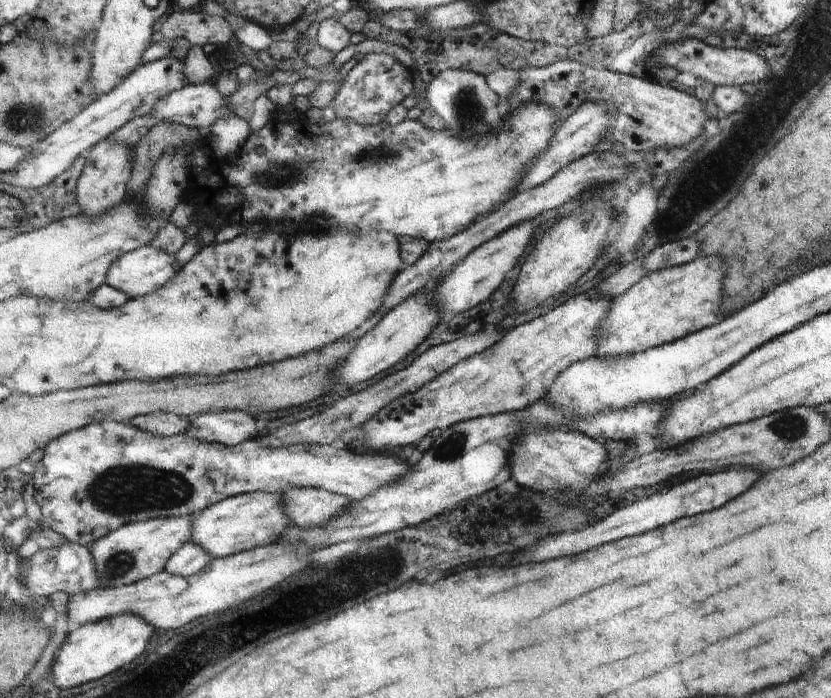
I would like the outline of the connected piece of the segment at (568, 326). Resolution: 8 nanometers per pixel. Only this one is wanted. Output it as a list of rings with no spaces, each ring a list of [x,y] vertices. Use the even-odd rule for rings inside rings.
[[[593,287],[575,295],[538,318],[510,328],[492,346],[457,362],[446,372],[422,385],[416,392],[406,393],[384,406],[360,426],[365,438],[358,441],[355,449],[380,452],[382,449],[400,448],[406,444],[414,445],[414,442],[420,442],[420,438],[424,438],[434,428],[443,431],[445,428],[478,417],[521,411],[536,403],[537,400],[545,399],[549,388],[562,371],[578,361],[585,361],[596,356],[599,348],[598,340],[603,332],[603,323],[609,314],[609,306],[609,298],[605,297],[600,289]]]

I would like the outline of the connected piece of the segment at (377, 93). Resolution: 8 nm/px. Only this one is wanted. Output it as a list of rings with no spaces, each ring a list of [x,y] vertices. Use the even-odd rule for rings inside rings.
[[[382,53],[367,54],[350,70],[341,82],[331,106],[337,116],[345,121],[367,127],[378,124],[387,117],[387,112],[400,103],[407,103],[413,94],[414,71],[406,68],[393,56]]]

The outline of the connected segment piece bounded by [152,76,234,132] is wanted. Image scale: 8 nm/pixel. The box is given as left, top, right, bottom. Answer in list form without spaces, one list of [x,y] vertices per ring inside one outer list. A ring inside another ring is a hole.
[[[218,76],[197,85],[188,84],[182,90],[169,94],[158,103],[152,115],[156,115],[159,122],[163,120],[174,121],[193,129],[209,131],[220,119],[234,114],[229,103],[229,97],[222,95],[216,86],[217,78]]]

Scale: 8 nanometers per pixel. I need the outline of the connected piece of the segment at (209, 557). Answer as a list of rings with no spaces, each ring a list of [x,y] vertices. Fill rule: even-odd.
[[[190,542],[173,555],[167,570],[178,576],[191,577],[202,572],[214,559],[215,556],[207,548]]]

